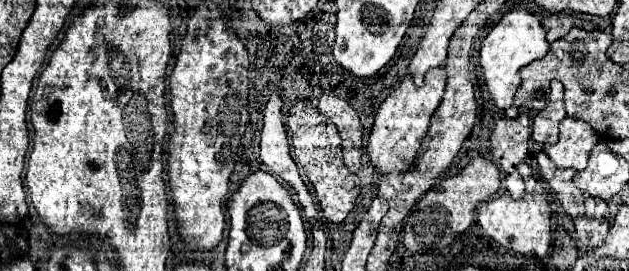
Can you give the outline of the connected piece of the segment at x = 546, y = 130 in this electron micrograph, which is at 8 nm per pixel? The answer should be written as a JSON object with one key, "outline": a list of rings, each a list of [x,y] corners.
{"outline":[[[553,80],[547,106],[533,120],[533,140],[539,144],[553,144],[559,138],[559,122],[567,116],[563,102],[563,84]]]}

